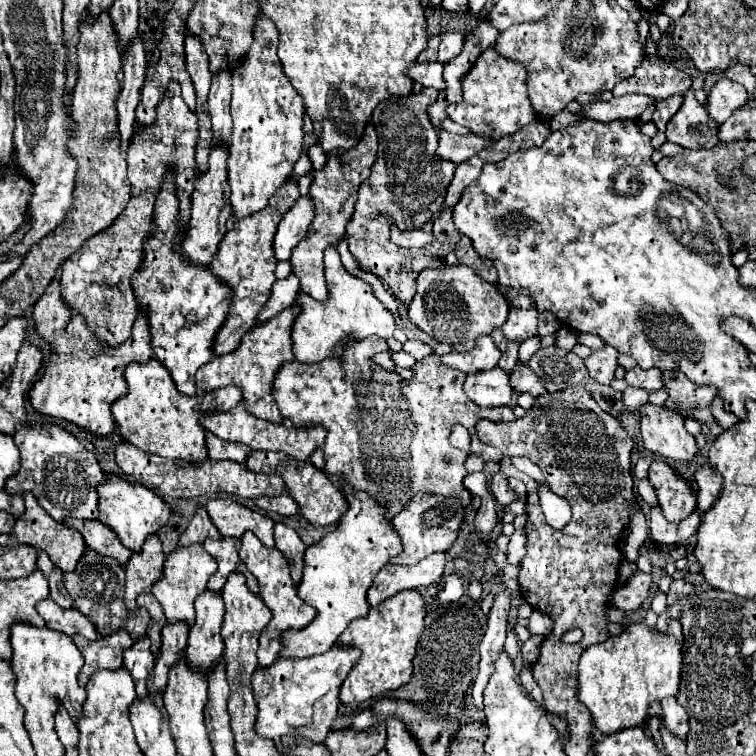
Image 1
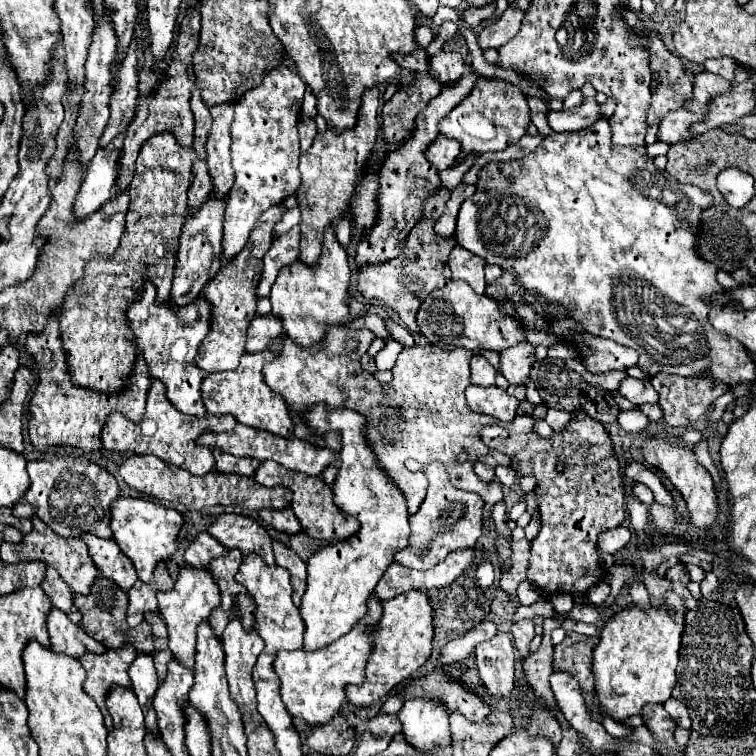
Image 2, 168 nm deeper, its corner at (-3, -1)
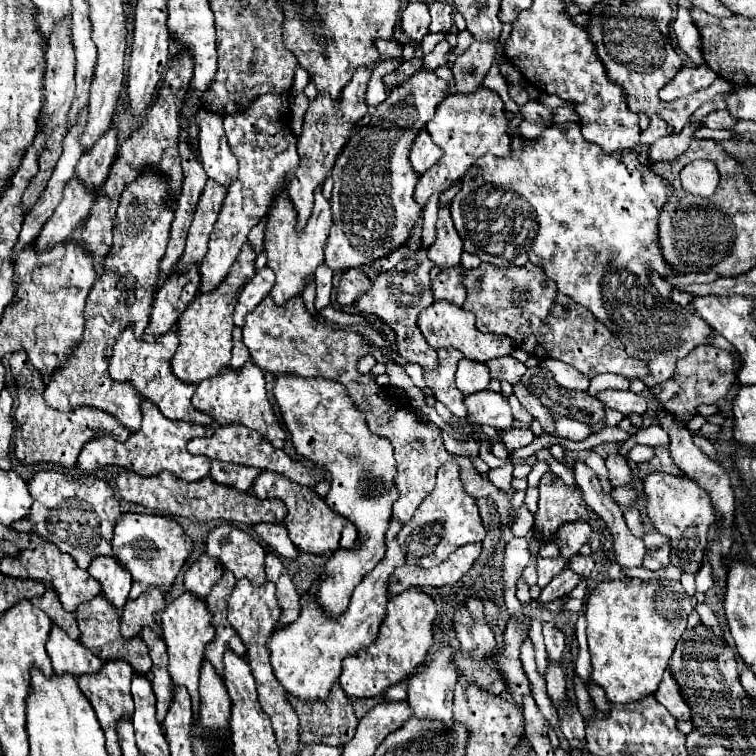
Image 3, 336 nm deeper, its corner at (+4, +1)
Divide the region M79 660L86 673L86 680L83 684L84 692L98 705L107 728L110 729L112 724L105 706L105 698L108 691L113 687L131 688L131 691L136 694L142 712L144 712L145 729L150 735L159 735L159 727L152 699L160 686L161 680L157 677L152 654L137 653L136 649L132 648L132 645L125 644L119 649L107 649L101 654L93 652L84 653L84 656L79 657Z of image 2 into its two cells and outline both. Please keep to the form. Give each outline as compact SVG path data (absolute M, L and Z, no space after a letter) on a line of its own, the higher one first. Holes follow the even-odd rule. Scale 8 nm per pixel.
M125 644L119 649L107 649L101 654L87 652L79 657L86 673L84 692L96 702L109 729L112 721L106 710L105 698L110 688L131 688L127 671L136 656L138 656L136 649L130 644Z
M138 653L127 672L131 681L131 691L136 694L142 712L144 712L145 729L150 735L159 735L152 699L161 680L157 677L152 654Z

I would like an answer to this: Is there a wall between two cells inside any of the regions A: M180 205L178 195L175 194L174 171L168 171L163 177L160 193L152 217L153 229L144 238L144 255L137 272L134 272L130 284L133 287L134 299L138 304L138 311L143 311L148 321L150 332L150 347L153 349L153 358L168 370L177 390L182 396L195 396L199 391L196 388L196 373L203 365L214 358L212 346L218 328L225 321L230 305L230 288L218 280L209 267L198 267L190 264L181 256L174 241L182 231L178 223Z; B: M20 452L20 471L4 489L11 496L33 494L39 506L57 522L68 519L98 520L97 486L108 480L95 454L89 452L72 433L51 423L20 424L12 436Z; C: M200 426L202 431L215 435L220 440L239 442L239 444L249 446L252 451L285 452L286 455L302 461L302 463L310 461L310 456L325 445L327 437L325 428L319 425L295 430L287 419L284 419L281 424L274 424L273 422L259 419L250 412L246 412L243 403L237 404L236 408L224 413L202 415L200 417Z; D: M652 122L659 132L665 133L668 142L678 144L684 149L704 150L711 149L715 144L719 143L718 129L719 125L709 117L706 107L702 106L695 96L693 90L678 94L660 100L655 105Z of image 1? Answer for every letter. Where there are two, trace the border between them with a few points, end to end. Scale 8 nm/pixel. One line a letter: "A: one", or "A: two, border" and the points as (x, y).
A: one
B: one
C: one
D: two, border (684, 93), (682, 103), (666, 122), (664, 132)

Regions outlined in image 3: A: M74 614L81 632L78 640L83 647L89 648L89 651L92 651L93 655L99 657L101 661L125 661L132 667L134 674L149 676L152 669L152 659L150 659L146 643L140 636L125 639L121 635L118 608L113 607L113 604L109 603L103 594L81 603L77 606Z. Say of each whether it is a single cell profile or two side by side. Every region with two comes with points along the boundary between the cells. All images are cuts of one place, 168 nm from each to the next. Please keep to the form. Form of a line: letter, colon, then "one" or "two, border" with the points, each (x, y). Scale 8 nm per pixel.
A: one

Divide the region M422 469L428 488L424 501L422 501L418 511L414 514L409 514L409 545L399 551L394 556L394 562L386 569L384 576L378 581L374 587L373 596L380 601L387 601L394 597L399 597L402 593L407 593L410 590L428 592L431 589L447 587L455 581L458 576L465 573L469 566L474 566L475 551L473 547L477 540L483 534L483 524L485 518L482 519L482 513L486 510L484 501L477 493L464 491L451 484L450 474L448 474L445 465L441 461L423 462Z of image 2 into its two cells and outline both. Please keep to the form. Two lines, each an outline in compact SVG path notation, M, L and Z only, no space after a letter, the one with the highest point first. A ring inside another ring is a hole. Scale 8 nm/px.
M441 461L423 462L422 469L428 481L426 496L418 511L409 514L409 545L394 556L395 563L416 570L431 569L450 553L473 548L484 533L482 513L487 513L480 495L451 484L450 474Z
M473 548L450 553L440 564L426 570L410 569L392 562L374 587L373 596L380 601L387 601L410 590L428 592L431 589L447 587L465 573L469 566L475 564Z

